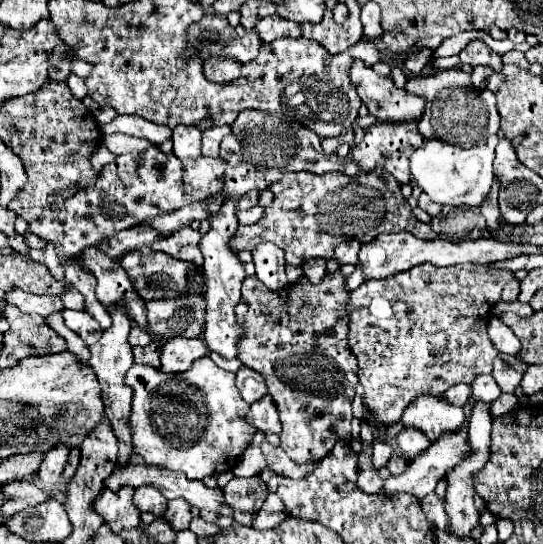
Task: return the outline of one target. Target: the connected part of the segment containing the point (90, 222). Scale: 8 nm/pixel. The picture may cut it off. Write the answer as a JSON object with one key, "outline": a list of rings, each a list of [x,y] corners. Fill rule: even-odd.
{"outline":[[[159,149],[131,153],[131,157],[117,157],[113,163],[103,167],[97,185],[81,189],[63,203],[59,213],[49,213],[41,221],[29,223],[29,229],[37,237],[53,243],[59,255],[77,255],[83,247],[97,245],[121,229],[135,227],[139,221],[219,193],[223,187],[223,171],[221,157],[179,161],[173,153],[165,155]]]}

